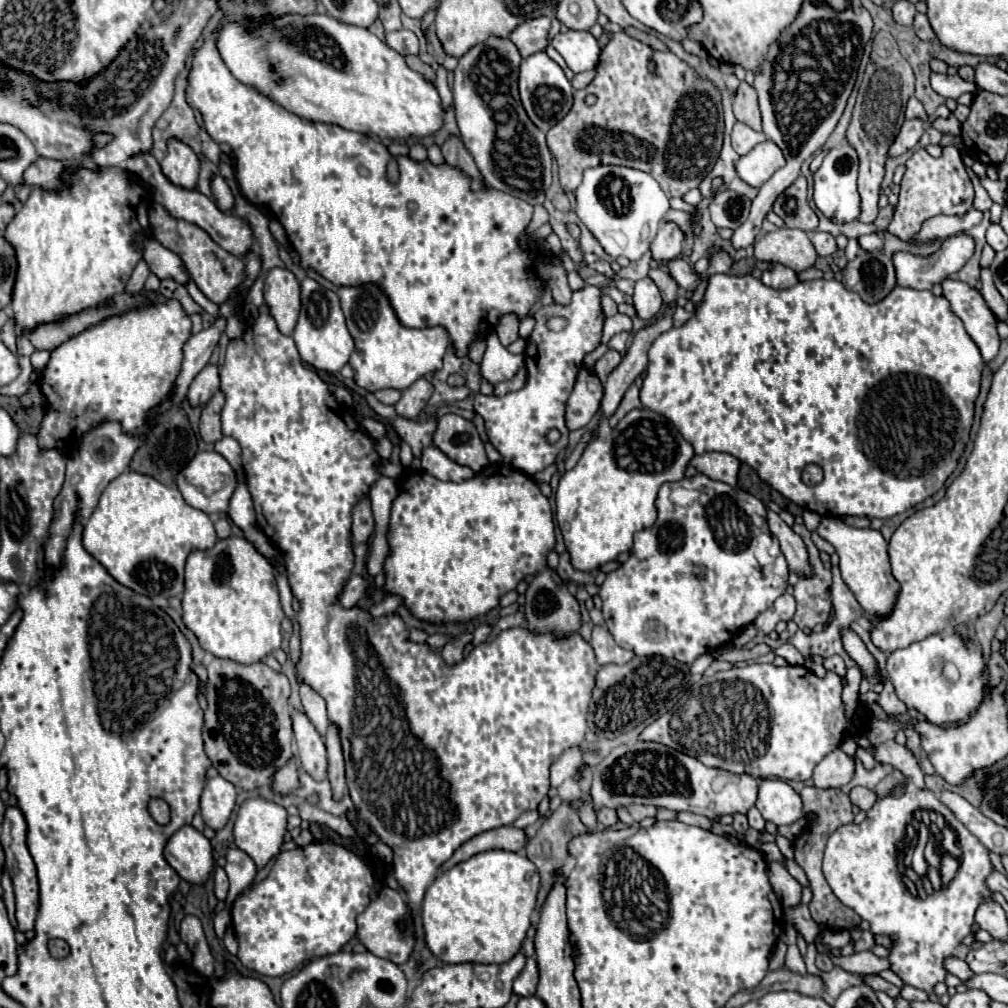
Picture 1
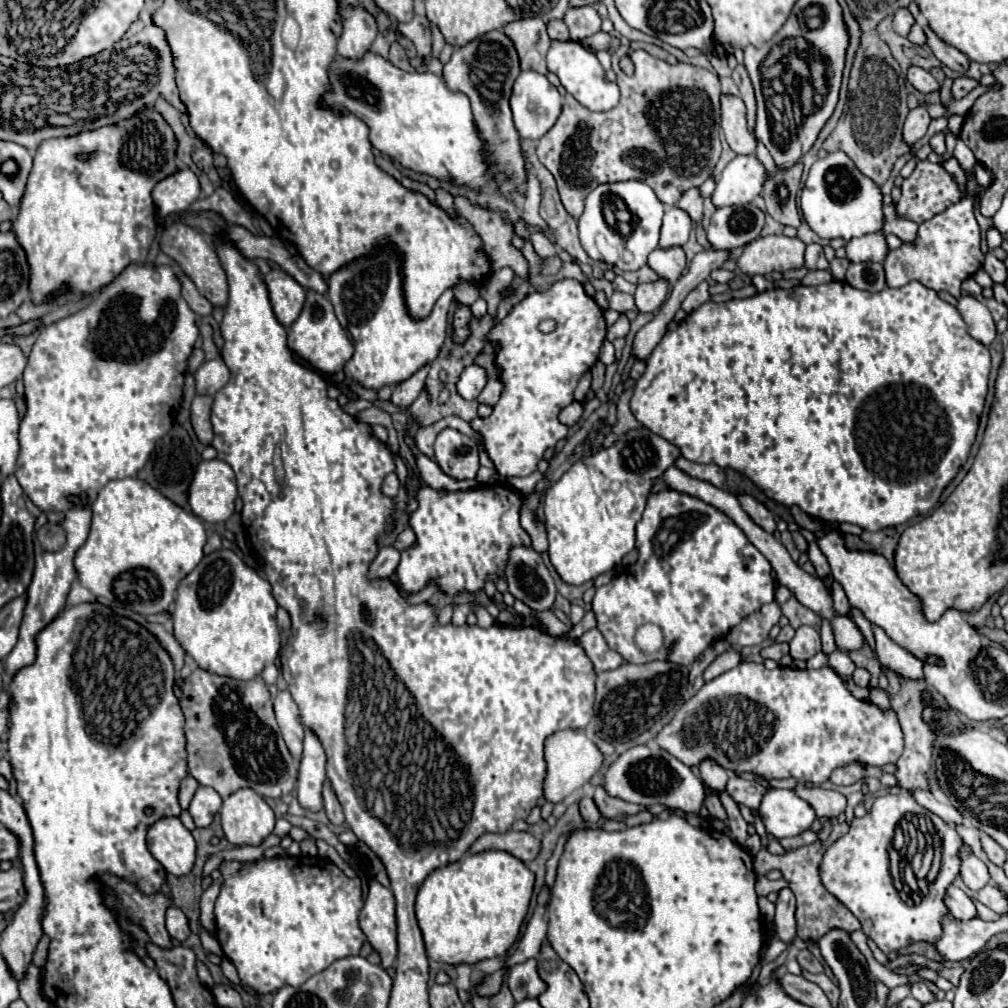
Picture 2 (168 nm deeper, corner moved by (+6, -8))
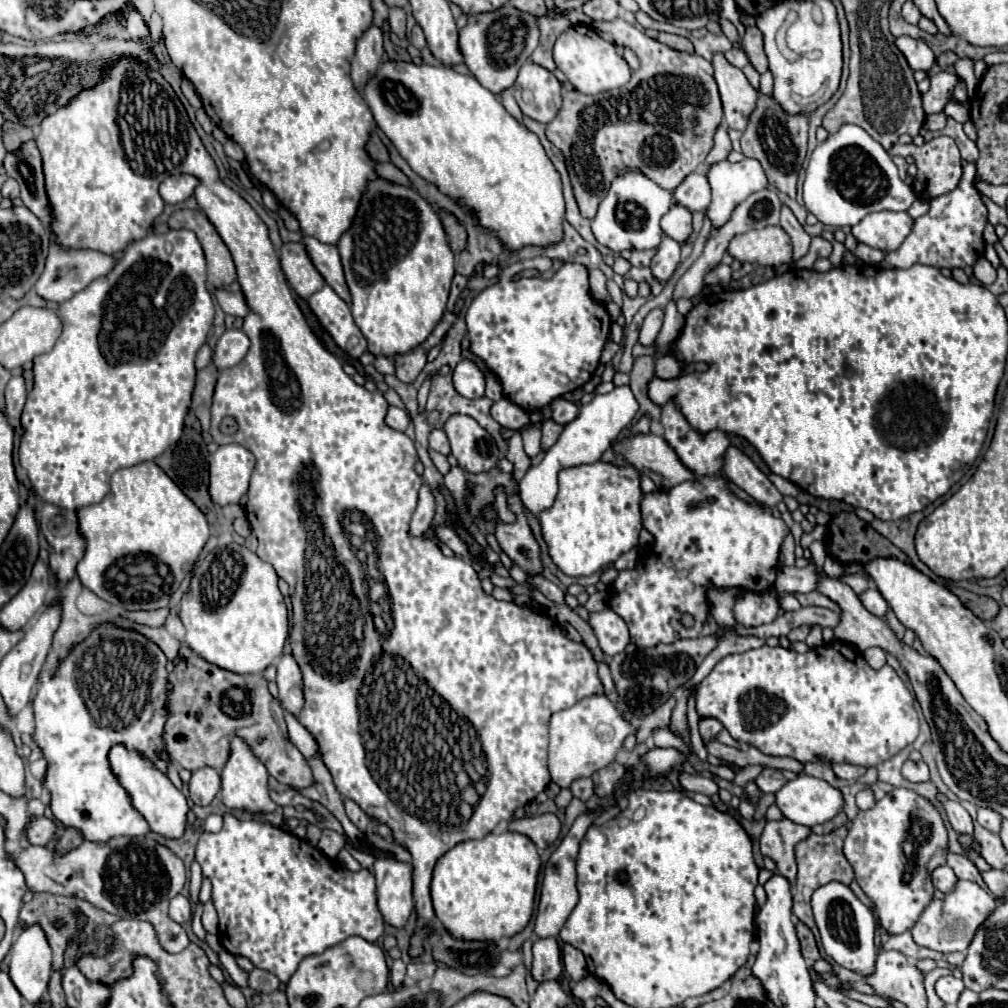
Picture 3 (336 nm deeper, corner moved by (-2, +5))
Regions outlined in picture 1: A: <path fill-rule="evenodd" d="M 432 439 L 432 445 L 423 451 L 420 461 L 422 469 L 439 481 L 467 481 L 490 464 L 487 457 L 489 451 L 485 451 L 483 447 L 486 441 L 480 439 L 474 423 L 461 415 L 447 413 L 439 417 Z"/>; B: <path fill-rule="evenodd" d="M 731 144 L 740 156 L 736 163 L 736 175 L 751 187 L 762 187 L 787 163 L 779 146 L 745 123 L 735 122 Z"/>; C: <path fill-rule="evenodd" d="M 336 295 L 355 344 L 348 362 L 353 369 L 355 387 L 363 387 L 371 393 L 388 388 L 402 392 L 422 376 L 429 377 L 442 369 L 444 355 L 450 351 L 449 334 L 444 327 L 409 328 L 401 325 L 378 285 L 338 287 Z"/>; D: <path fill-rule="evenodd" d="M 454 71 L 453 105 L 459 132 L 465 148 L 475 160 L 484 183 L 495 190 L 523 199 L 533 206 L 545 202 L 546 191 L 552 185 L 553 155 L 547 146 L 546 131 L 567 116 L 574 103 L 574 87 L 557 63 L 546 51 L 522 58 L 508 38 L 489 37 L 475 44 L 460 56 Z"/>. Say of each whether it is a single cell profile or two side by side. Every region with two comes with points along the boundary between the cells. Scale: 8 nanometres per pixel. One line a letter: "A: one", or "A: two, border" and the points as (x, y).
A: two, border (432, 445), (456, 462), (468, 466), (475, 473)
B: two, border (765, 137), (744, 155), (740, 156)
C: one
D: two, border (522, 58), (517, 75), (519, 98), (528, 118), (545, 132)

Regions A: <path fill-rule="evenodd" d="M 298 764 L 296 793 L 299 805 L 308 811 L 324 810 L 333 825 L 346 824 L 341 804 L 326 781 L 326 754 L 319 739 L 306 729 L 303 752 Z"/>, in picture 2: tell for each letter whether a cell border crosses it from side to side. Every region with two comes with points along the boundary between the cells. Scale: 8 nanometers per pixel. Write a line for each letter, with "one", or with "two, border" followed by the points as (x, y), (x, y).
A: two, border (325, 780), (322, 787), (324, 809)

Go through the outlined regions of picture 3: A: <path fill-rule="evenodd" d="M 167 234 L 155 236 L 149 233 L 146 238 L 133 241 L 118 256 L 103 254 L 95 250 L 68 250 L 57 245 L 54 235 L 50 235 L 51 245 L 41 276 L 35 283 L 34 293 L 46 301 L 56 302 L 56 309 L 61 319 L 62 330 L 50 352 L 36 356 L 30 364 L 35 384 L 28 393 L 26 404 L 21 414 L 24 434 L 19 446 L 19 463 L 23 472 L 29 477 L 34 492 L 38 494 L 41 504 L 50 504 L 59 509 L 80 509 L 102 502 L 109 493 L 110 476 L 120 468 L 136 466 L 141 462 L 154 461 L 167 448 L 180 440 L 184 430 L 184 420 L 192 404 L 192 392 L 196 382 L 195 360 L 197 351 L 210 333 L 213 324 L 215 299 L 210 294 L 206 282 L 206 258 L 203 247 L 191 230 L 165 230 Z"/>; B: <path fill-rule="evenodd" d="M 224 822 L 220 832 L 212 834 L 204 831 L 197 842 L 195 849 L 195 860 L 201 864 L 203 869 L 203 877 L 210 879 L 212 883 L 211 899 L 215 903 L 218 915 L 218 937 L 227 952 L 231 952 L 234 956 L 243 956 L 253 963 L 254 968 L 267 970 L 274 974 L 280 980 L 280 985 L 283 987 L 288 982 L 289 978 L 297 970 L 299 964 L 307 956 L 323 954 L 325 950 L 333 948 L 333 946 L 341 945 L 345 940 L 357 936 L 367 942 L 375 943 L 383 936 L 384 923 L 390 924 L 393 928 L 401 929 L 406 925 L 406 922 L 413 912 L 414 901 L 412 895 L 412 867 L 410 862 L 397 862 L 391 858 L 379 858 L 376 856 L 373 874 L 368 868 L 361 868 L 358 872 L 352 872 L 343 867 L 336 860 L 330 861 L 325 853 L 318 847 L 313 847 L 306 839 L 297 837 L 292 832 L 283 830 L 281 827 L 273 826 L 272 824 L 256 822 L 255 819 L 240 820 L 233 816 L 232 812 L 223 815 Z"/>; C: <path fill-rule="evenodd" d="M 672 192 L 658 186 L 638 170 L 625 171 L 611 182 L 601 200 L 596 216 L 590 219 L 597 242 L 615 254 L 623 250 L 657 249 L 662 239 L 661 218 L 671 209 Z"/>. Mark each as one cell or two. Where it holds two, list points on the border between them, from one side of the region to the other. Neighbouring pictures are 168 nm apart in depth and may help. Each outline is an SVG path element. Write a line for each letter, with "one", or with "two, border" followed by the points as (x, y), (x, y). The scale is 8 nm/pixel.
A: two, border (117, 256), (105, 275), (98, 277), (58, 305)
B: two, border (373, 874), (376, 906), (384, 922)
C: one

